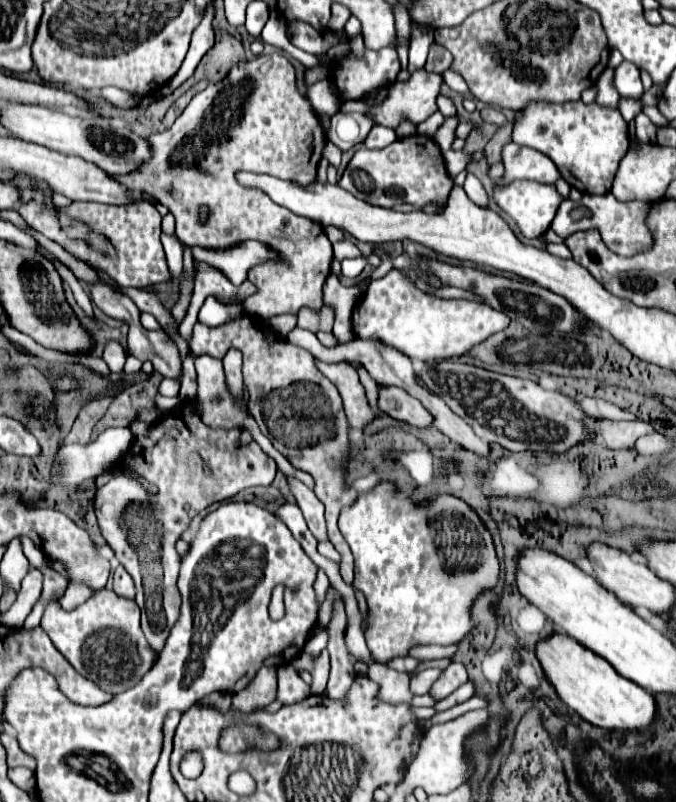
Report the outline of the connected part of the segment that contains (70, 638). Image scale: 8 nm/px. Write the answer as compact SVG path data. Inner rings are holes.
M101 589L99 593L93 593L83 605L77 605L71 611L65 611L59 605L59 597L51 599L45 605L41 629L49 635L49 639L63 653L63 657L67 657L67 661L83 677L93 679L97 685L101 685L103 689L107 689L111 693L127 691L127 687L133 687L153 665L153 651L147 645L143 631L139 627L139 605L135 603L135 599L119 597L111 589ZM101 635L103 635L103 639L107 635L107 643L103 641L103 645L101 643L91 645L91 639L97 641L97 639L101 639ZM89 653L97 653L97 655L103 653L105 661L91 663L91 661L87 661L87 659L93 659L93 657L87 657Z

